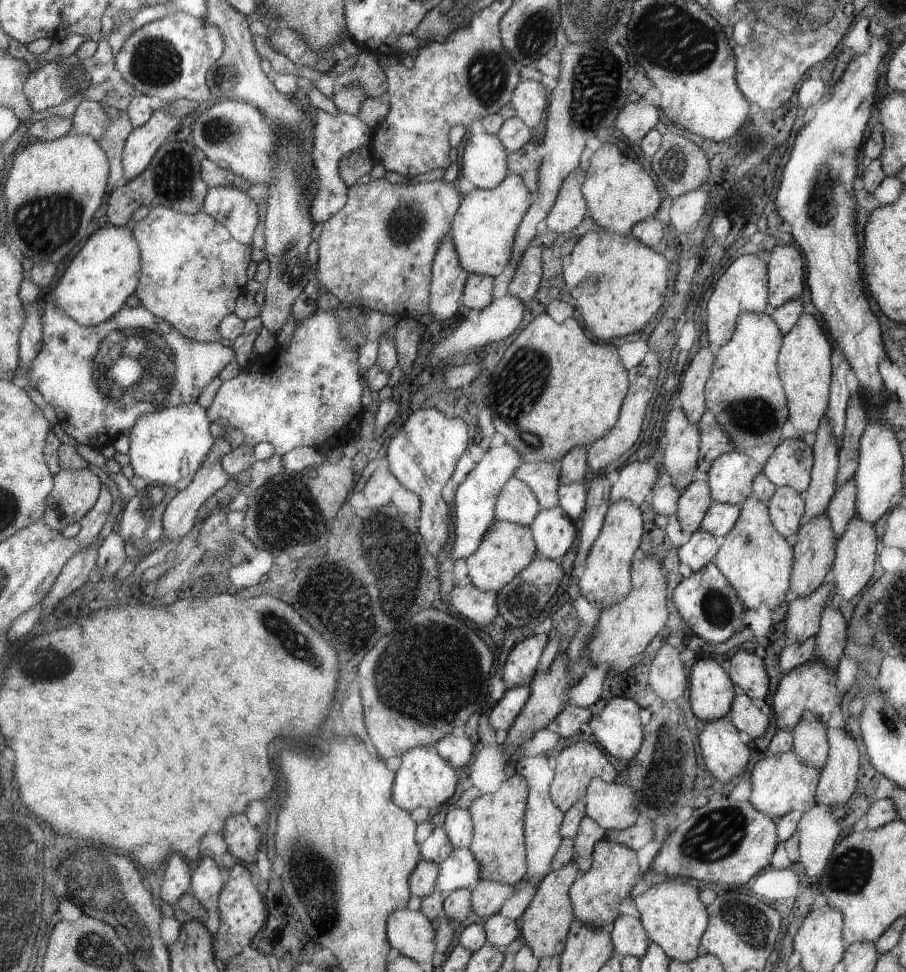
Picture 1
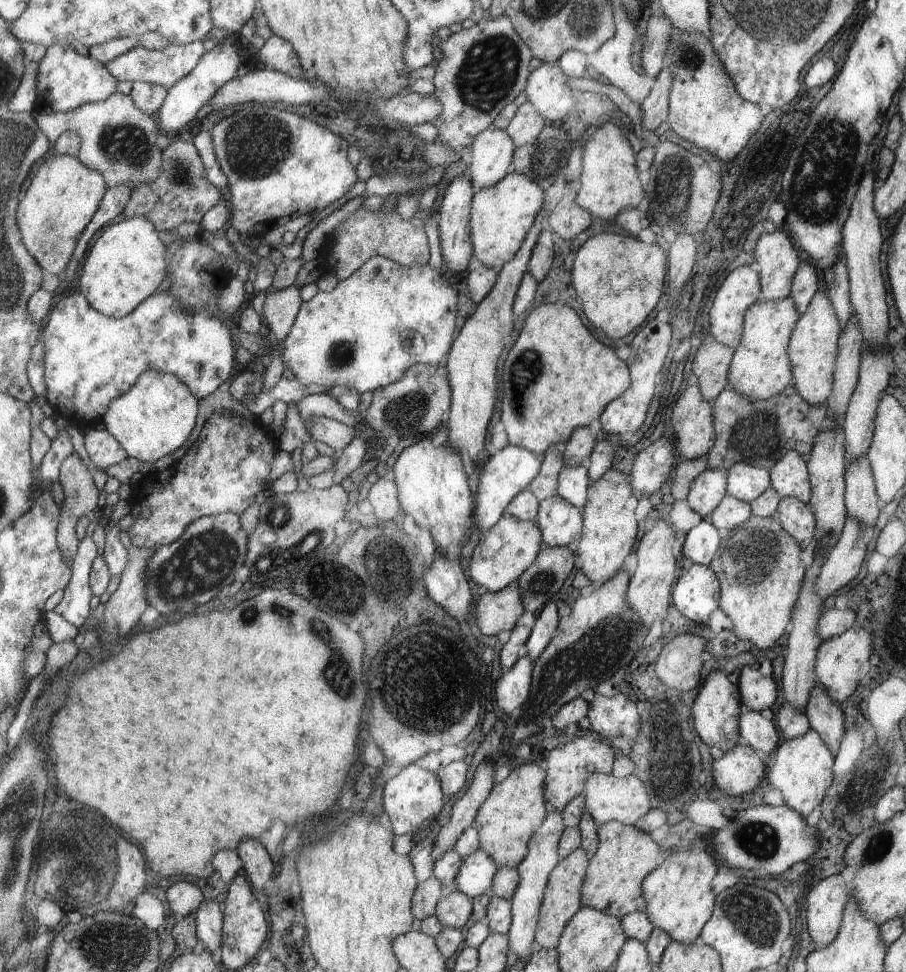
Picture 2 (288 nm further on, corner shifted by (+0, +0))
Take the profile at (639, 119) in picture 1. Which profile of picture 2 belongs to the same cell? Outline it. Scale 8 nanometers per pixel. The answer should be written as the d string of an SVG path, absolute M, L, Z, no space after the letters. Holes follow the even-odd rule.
M665 68L653 86L653 92L647 96L647 100L641 104L641 118L645 134L657 130L661 124L667 124L671 116L671 88L673 88L673 72Z

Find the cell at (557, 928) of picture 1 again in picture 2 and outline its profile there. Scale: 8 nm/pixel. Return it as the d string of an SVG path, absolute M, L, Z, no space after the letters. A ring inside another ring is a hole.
M579 848L577 852L567 856L557 866L557 870L553 870L553 874L549 878L549 888L547 888L547 896L545 896L545 902L543 902L543 910L541 910L541 924L537 928L539 948L557 950L559 944L561 944L561 936L565 934L565 928L581 912L581 908L585 908L583 886L585 886L587 874L589 874L589 862L591 862L589 852L585 848Z

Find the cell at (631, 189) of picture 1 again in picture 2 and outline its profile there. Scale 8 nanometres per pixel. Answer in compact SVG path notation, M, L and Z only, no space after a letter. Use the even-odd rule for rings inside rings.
M609 122L603 128L599 126L591 138L591 142L583 148L583 174L581 174L581 194L577 196L577 202L589 210L595 218L601 220L613 220L621 228L621 232L627 230L627 234L635 236L651 226L651 216L643 214L639 208L641 200L647 196L647 190L643 190L643 184L639 182L639 154L635 154L629 140L623 136L623 130Z

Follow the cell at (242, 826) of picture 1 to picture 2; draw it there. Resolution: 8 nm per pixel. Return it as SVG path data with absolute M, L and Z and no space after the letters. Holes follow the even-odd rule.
M245 838L245 842L241 842L241 846L237 848L241 860L245 862L243 872L249 874L249 880L253 882L255 890L265 890L265 884L275 876L275 864L271 860L271 854L267 852L267 848L253 840L253 838Z

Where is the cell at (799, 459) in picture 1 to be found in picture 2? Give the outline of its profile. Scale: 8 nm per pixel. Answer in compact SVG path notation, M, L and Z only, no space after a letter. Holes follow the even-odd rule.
M787 450L769 468L769 476L771 476L771 488L781 498L799 498L801 502L809 502L813 498L807 458L803 458L795 450Z

